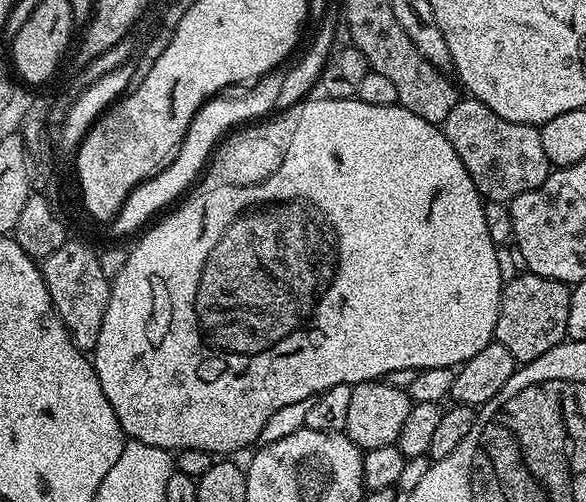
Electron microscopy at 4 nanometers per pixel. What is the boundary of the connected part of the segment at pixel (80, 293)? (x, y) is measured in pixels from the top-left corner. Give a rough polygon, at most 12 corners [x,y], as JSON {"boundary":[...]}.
{"boundary":[[69,238],[40,270],[73,344],[99,342],[111,281]]}

